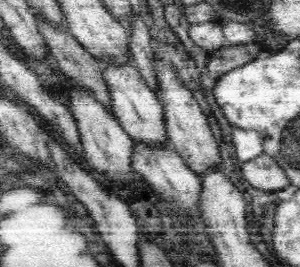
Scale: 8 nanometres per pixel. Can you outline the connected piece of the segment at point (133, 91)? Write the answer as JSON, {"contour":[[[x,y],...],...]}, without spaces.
{"contour":[[[104,65],[104,80],[111,91],[112,113],[123,130],[133,141],[145,142],[149,146],[169,146],[167,128],[164,122],[164,109],[155,92],[147,86],[139,70],[131,65]]]}

